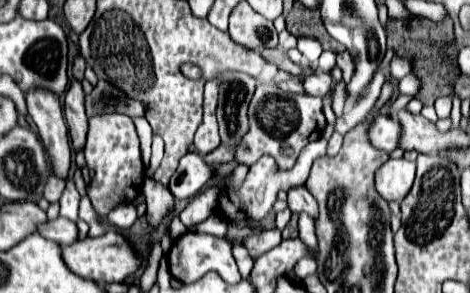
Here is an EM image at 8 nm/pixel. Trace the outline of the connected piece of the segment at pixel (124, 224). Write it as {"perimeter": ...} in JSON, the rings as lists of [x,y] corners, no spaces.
{"perimeter":[[[120,205],[120,209],[114,209],[108,215],[110,223],[114,223],[120,231],[128,229],[136,221],[136,207],[134,205]]]}

